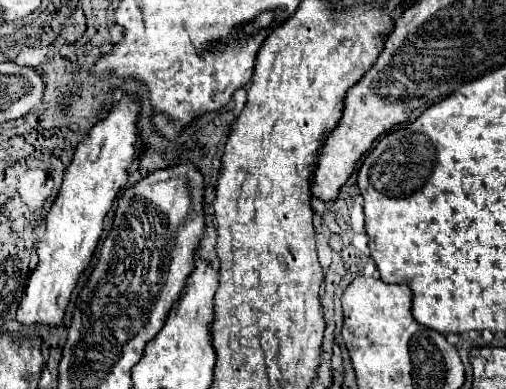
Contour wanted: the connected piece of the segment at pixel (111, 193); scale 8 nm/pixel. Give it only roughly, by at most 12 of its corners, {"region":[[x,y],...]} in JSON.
{"region":[[125,94],[79,142],[17,320],[61,326],[133,162]]}

